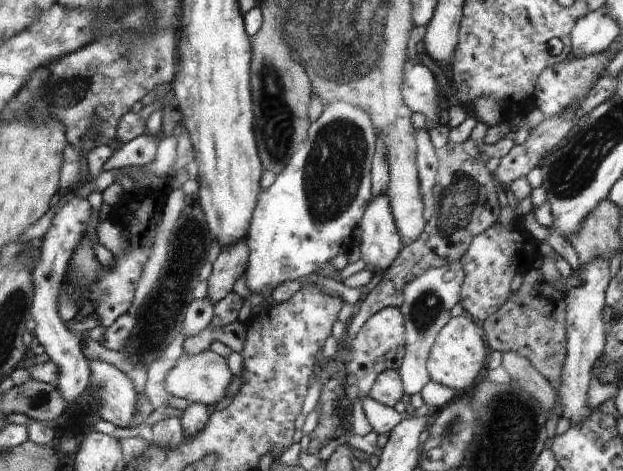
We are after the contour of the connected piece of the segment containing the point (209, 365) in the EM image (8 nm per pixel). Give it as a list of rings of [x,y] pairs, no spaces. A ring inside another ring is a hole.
[[[209,348],[194,356],[182,353],[174,368],[164,378],[164,386],[168,394],[190,400],[192,403],[202,403],[207,407],[210,404],[218,404],[228,396],[227,391],[234,376],[228,368],[228,363],[225,357],[214,354]]]

